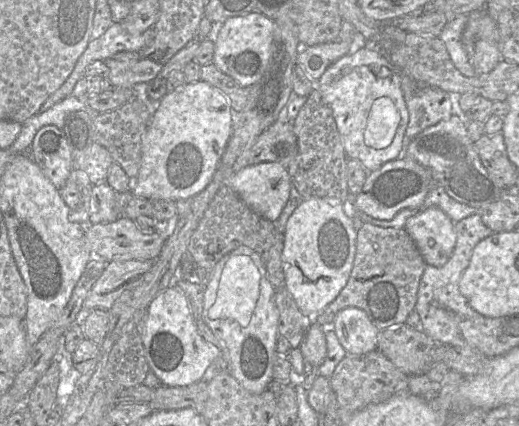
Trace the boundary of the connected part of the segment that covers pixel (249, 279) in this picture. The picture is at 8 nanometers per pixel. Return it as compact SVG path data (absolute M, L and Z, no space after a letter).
M243 255L231 256L222 270L216 301L209 309L213 318L234 320L245 327L249 324L259 296L260 274L252 260Z

